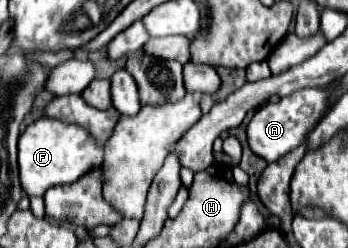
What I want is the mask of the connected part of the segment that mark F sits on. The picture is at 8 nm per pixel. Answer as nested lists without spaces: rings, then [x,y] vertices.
[[[41,117],[31,123],[19,137],[19,181],[27,197],[43,197],[49,187],[75,183],[85,171],[99,167],[103,161],[103,149],[95,145],[95,139],[81,127]]]

